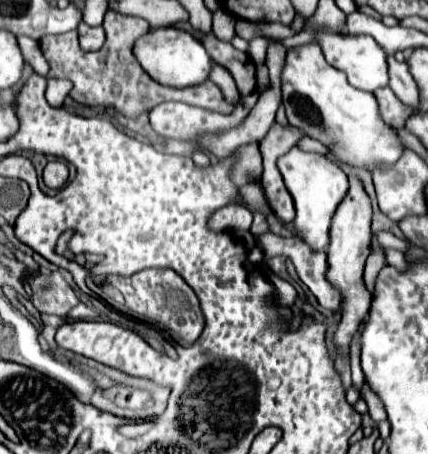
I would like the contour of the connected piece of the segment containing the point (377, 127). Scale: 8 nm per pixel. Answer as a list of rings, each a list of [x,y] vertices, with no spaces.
[[[317,44],[287,50],[281,72],[281,94],[289,124],[329,146],[331,158],[371,170],[379,164],[393,164],[405,148],[395,136],[395,130],[383,124],[375,96],[353,88],[345,72],[327,64]]]

